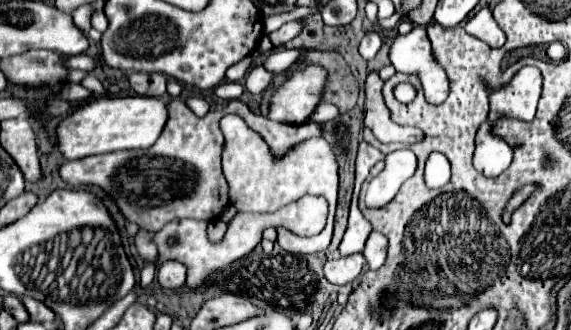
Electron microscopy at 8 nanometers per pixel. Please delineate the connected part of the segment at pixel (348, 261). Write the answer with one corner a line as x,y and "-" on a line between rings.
358,252
358,254
350,254
350,256
344,256
344,258
338,258
338,260
328,260
324,264
324,276
330,284
348,284
352,282
364,268
366,260
364,256

